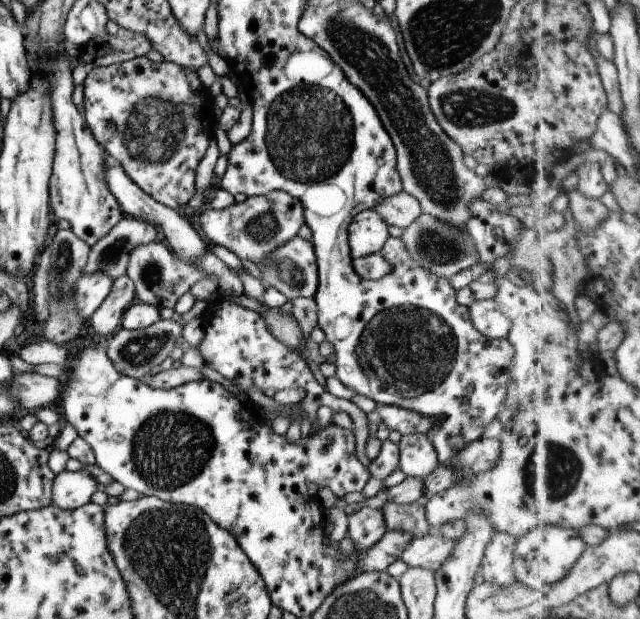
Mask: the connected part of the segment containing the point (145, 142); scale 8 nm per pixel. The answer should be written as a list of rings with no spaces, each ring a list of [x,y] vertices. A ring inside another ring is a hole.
[[[141,56],[110,66],[89,67],[83,88],[85,106],[85,115],[83,115],[83,117],[85,118],[85,123],[90,129],[90,132],[93,133],[97,143],[107,151],[110,160],[119,163],[125,170],[125,173],[133,180],[133,183],[135,183],[139,189],[142,189],[145,193],[153,197],[153,199],[156,199],[159,203],[174,210],[186,206],[189,199],[191,199],[196,192],[194,186],[196,169],[209,147],[209,141],[214,138],[215,130],[219,126],[219,111],[213,103],[213,97],[210,94],[210,91],[200,80],[196,70],[182,68],[176,63],[166,62],[165,60],[161,63],[155,63],[149,60],[146,56]]]

